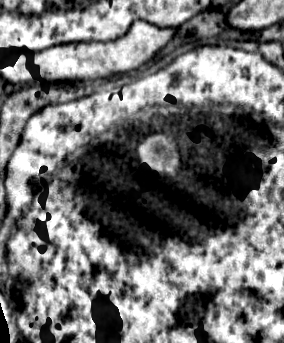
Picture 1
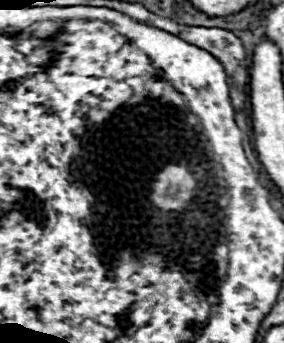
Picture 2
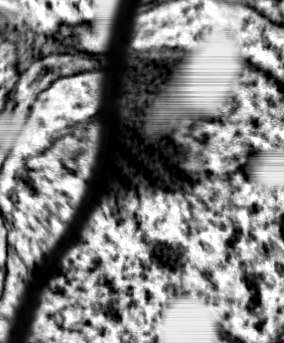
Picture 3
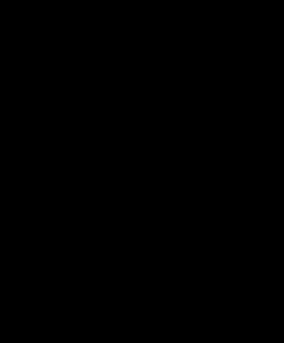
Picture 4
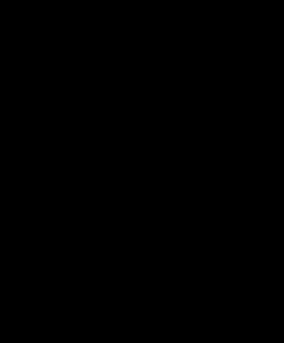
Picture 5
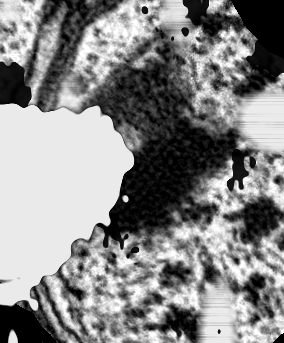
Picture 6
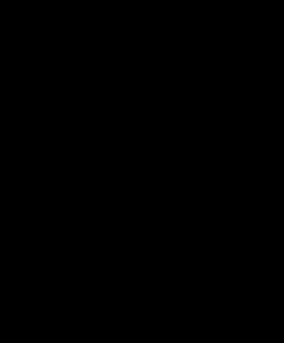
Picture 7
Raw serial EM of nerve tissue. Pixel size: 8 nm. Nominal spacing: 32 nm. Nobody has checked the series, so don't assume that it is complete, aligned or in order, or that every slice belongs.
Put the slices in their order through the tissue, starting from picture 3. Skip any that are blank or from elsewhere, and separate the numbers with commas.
3, 6, 2, 1

